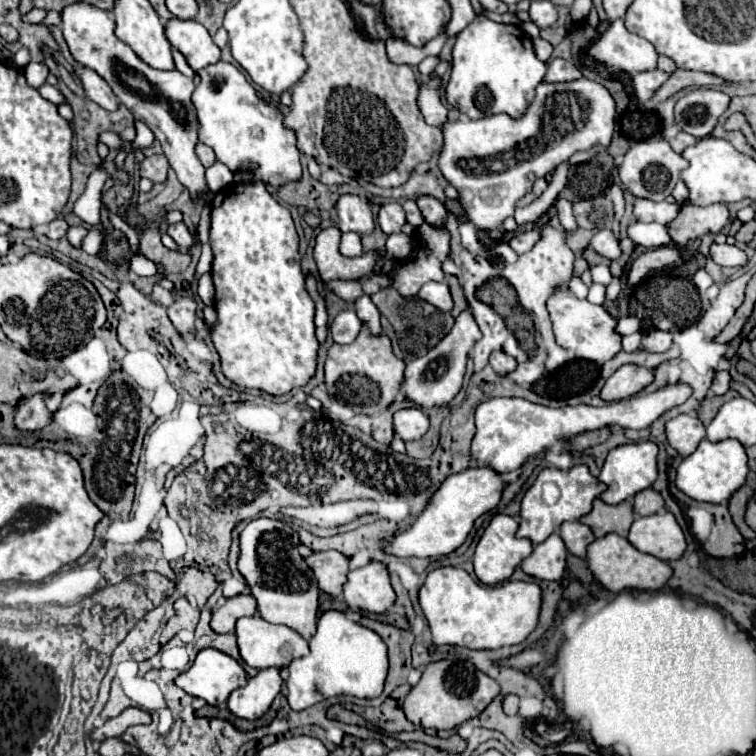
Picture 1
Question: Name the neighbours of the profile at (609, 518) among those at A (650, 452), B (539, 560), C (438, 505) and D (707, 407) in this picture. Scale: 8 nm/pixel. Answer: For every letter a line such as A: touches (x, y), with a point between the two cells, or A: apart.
A: touches (613, 504)
B: apart
C: apart
D: apart

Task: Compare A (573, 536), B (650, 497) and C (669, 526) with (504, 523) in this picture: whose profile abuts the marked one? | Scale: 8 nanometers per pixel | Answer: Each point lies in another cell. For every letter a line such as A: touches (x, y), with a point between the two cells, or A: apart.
A: apart
B: apart
C: apart

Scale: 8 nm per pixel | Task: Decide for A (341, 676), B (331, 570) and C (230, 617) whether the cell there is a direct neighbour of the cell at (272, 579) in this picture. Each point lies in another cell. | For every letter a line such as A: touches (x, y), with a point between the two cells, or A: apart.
A: touches (315, 627)
B: touches (313, 573)
C: touches (256, 602)

